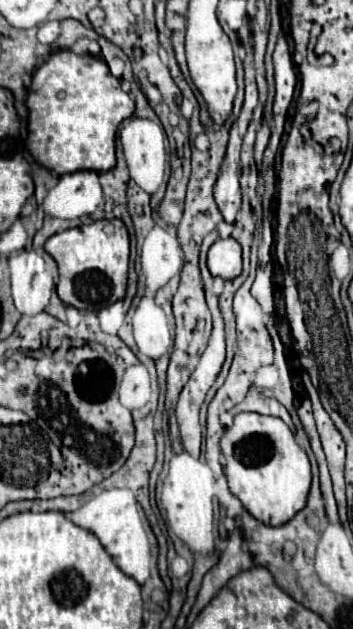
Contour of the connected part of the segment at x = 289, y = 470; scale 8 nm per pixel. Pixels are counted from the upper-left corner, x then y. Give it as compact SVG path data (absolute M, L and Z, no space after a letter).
M239 413L221 437L221 451L229 489L255 519L275 527L305 507L311 485L311 465L307 453L295 443L293 433L279 417Z

